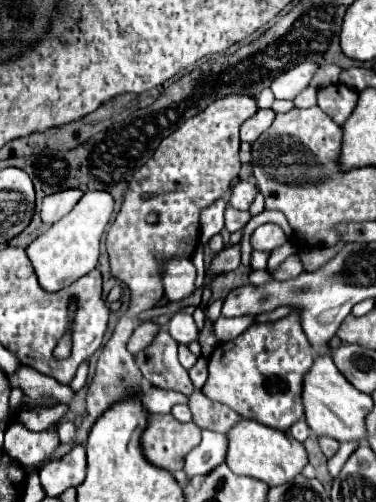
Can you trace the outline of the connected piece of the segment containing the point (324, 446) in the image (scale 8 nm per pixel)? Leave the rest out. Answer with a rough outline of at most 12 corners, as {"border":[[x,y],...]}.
{"border":[[330,437],[320,439],[320,449],[326,457],[334,457],[340,443]]}

